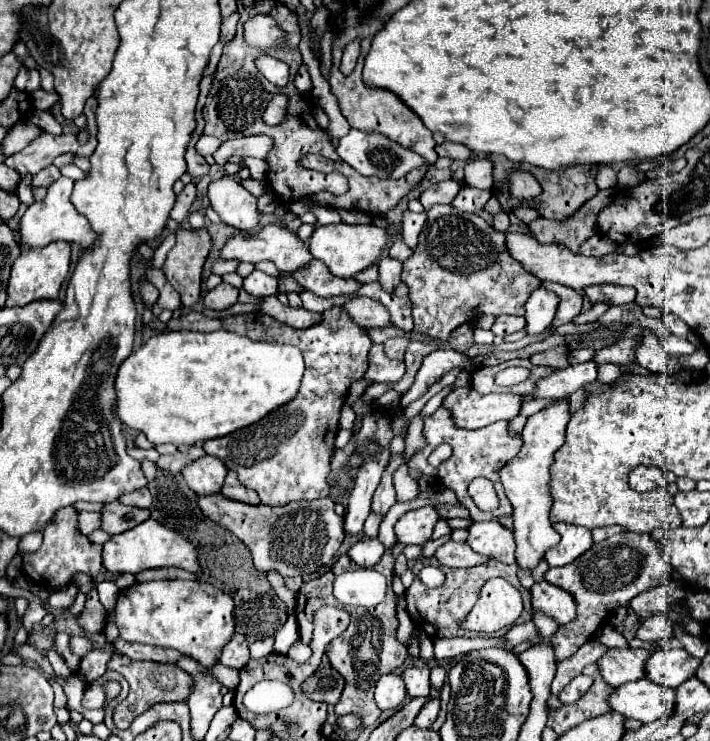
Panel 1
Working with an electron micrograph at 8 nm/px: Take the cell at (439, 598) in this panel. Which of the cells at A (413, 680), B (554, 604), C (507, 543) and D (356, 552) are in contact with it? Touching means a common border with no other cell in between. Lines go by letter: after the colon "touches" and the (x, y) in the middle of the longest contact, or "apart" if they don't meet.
A: apart
B: touches (530, 601)
C: touches (501, 561)
D: apart

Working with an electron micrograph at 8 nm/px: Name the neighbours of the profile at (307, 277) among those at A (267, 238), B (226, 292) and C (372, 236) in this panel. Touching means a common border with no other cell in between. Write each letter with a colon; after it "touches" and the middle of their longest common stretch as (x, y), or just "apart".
A: touches (299, 267)
B: apart
C: touches (330, 271)

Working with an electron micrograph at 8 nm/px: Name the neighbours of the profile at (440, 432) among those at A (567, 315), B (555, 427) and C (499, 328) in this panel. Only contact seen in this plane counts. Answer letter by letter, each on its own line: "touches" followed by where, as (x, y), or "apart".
A: apart
B: touches (504, 492)
C: apart

